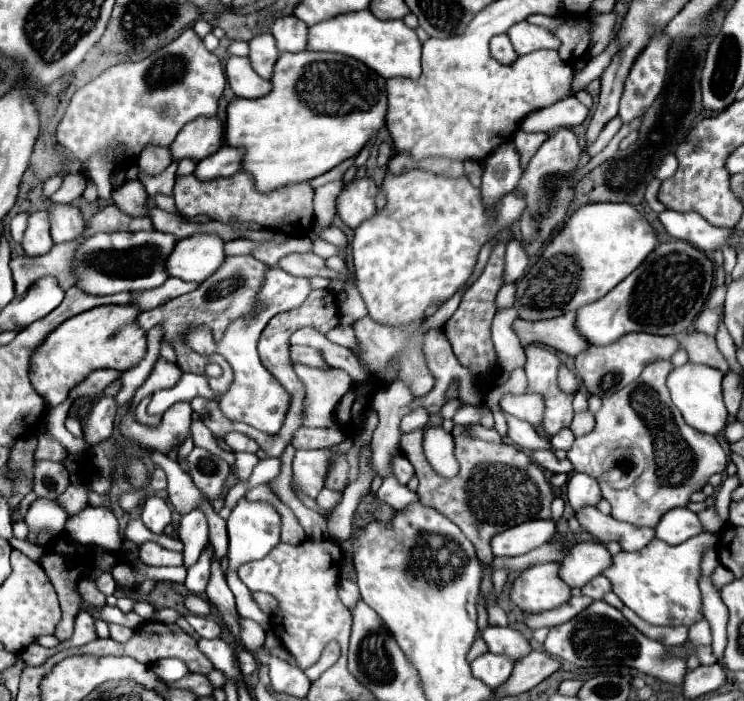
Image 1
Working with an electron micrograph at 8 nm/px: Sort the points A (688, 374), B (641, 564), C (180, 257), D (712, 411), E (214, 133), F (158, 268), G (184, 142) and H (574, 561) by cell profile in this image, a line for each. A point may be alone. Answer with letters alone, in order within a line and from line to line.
A D
B
C
E G
F
H

